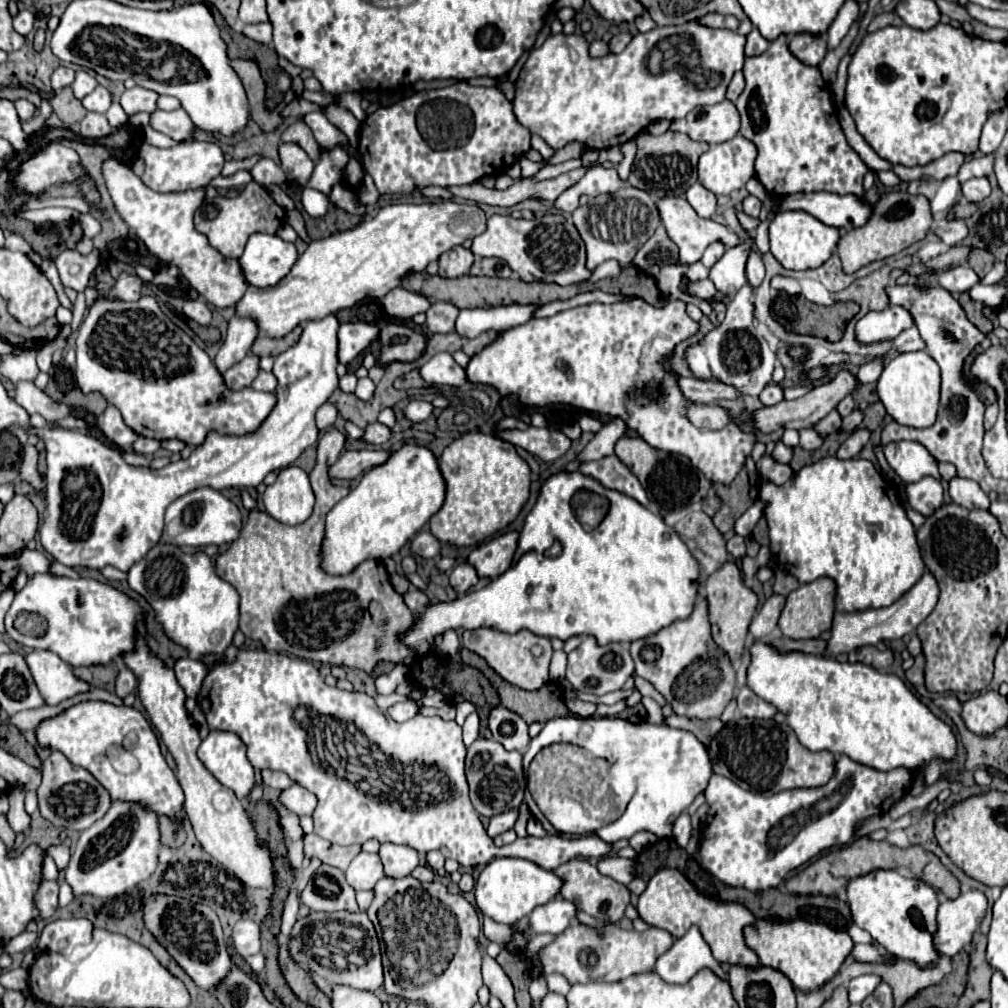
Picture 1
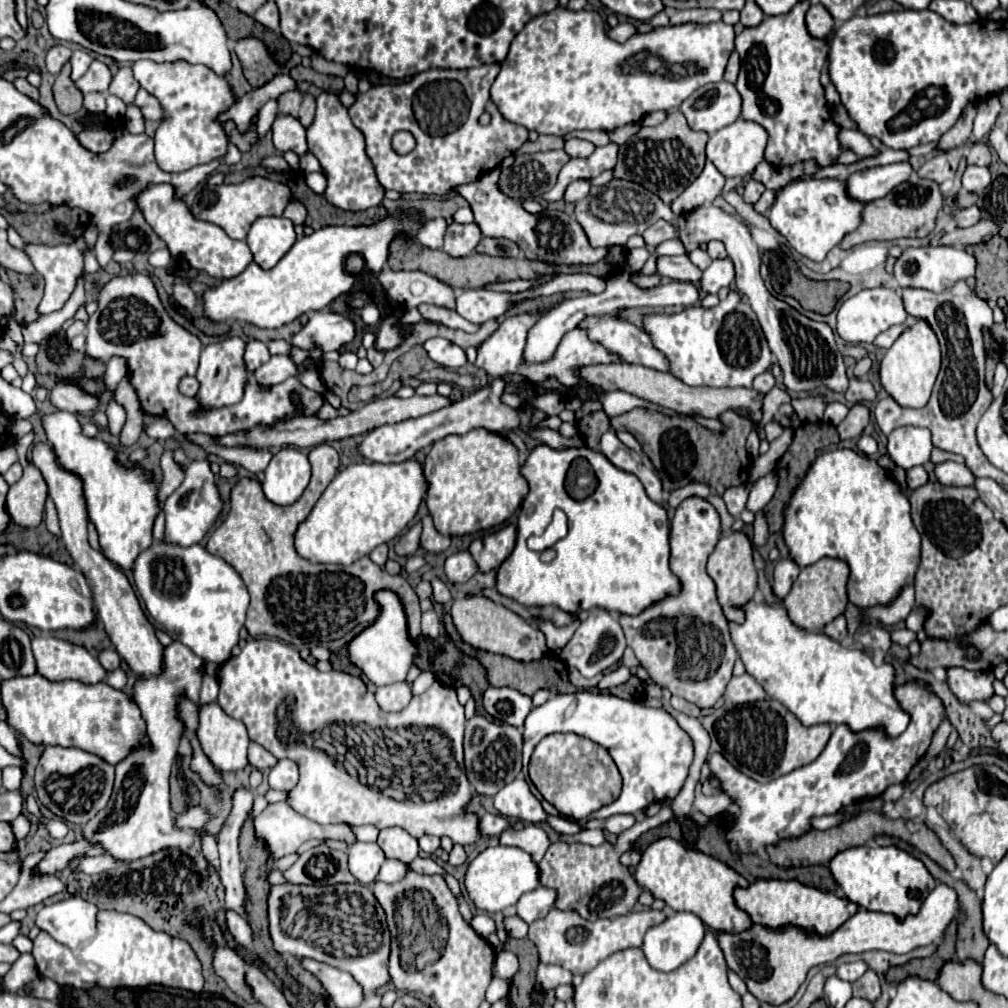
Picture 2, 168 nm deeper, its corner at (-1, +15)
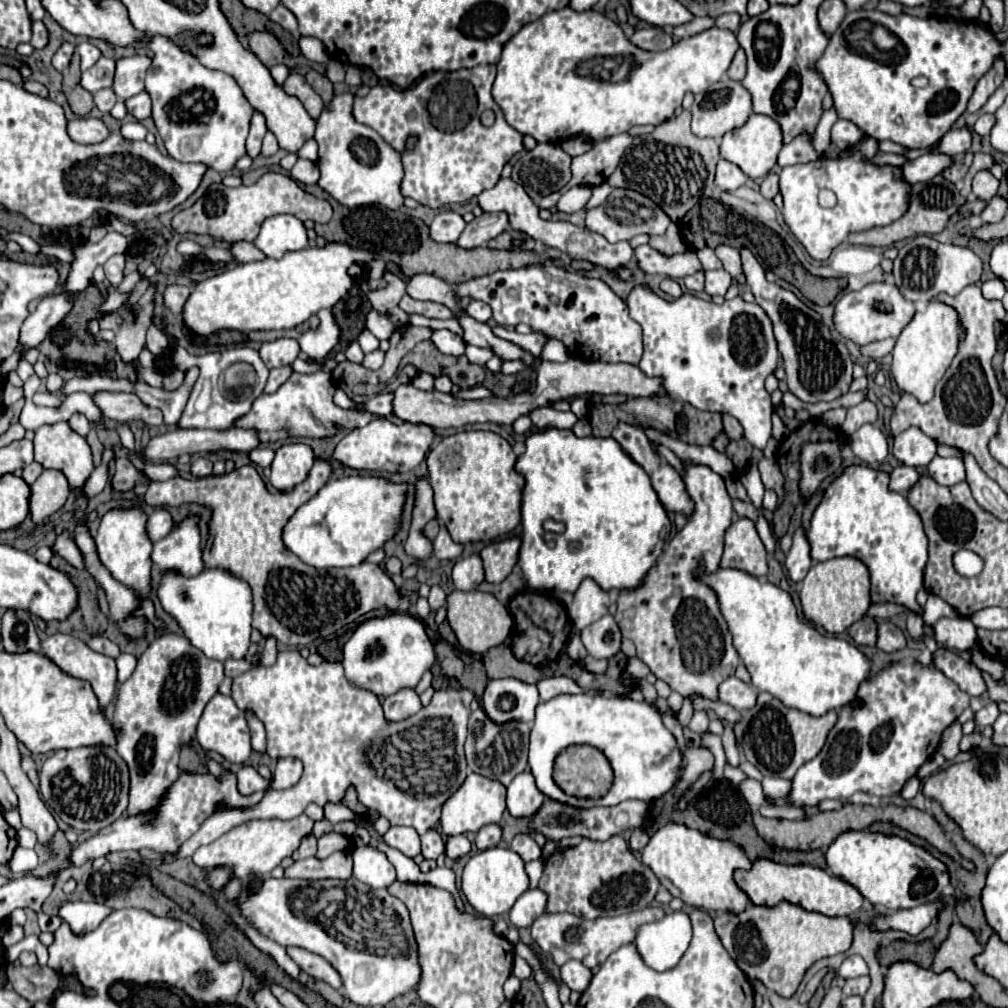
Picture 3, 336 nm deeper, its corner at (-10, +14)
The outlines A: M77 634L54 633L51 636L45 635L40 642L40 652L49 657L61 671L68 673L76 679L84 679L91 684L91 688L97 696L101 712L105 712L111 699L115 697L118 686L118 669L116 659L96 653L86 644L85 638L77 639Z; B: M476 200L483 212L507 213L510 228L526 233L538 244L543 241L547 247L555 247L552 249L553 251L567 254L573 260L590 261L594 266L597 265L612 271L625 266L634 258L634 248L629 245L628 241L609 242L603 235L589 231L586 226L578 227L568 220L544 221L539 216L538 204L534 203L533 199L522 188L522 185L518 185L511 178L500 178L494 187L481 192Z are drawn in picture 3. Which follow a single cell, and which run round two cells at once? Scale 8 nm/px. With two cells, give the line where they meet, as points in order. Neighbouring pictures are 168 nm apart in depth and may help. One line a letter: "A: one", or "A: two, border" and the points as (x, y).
A: one
B: one

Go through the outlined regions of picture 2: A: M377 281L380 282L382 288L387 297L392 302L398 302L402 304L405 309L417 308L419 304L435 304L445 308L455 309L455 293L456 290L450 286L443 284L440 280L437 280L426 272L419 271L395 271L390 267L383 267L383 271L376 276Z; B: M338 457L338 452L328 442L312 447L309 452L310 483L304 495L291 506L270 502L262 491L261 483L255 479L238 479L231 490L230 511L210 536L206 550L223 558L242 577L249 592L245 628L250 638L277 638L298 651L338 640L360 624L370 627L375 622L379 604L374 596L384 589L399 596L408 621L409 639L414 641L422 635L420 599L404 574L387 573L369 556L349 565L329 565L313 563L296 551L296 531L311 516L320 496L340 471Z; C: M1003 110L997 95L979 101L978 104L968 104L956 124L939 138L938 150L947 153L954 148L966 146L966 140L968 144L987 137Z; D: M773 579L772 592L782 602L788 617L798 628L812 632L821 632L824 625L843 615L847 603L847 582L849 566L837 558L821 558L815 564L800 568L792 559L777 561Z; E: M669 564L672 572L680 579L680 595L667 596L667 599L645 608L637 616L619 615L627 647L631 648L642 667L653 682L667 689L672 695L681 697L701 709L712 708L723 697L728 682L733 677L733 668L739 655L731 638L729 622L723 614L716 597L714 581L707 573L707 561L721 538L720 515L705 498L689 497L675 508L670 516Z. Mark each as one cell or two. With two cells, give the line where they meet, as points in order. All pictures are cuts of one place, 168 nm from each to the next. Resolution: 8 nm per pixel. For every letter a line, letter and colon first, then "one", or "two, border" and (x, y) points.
A: one
B: one
C: two, border (976, 104), (976, 112), (972, 122), (971, 141)
D: two, border (801, 569), (791, 586), (782, 602)
E: one

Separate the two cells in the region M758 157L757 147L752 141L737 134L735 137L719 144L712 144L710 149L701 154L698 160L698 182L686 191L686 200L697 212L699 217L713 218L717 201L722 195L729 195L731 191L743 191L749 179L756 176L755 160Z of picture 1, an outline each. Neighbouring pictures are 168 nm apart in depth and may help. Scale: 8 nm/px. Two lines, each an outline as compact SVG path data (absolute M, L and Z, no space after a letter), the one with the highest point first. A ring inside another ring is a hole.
M737 134L735 137L719 144L712 144L710 149L701 154L698 160L698 182L715 196L723 198L722 195L729 195L731 191L743 191L749 179L756 176L755 160L758 157L757 147L752 141Z
M696 182L691 185L686 191L685 198L699 217L715 217L713 213L715 213L715 207L717 207L717 201L720 201L720 198L715 196L712 191L707 190L702 183Z

